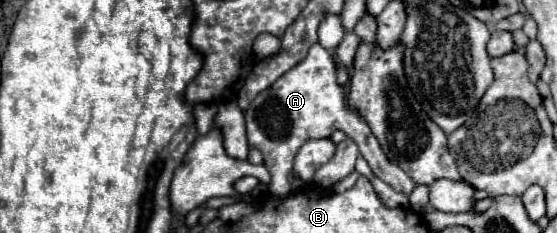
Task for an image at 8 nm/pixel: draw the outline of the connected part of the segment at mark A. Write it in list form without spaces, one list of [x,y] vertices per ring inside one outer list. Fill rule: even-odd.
[[[314,43],[310,47],[310,53],[304,61],[300,61],[296,67],[292,67],[288,73],[284,73],[272,87],[262,91],[246,109],[246,133],[248,133],[248,145],[258,149],[264,155],[264,165],[268,167],[271,175],[269,184],[270,193],[282,198],[290,193],[290,171],[292,161],[298,153],[298,149],[308,139],[322,139],[330,137],[332,131],[342,129],[346,131],[354,143],[358,145],[362,157],[368,161],[372,173],[394,187],[400,193],[410,193],[414,189],[414,181],[396,165],[392,163],[378,139],[372,135],[368,123],[360,117],[356,117],[352,111],[344,105],[344,93],[336,85],[336,65],[332,61],[330,51],[326,51],[322,45]]]

